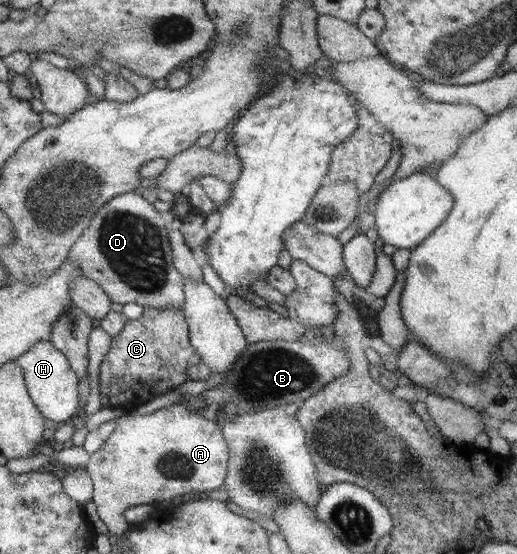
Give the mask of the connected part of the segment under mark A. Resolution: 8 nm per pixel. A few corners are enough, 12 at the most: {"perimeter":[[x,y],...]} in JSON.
{"perimeter":[[176,403],[117,418],[87,458],[109,535],[122,511],[224,482],[217,422]]}

